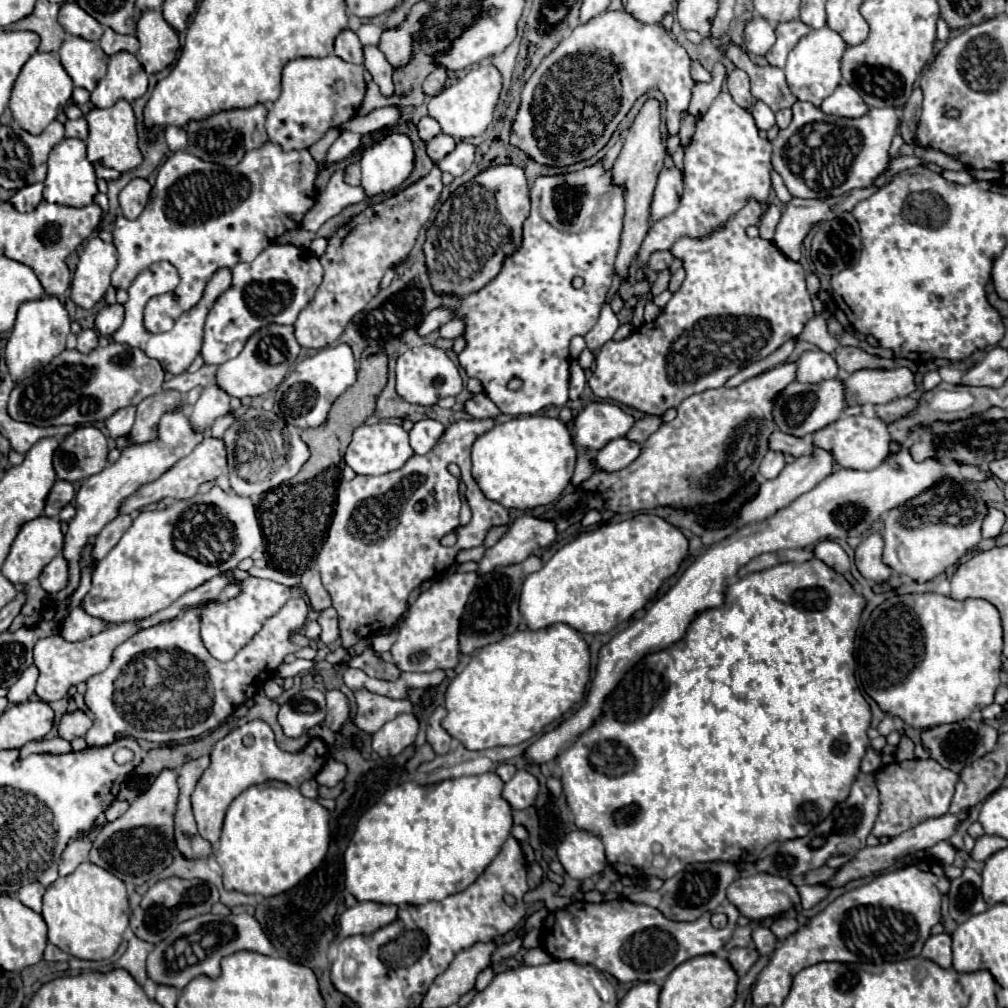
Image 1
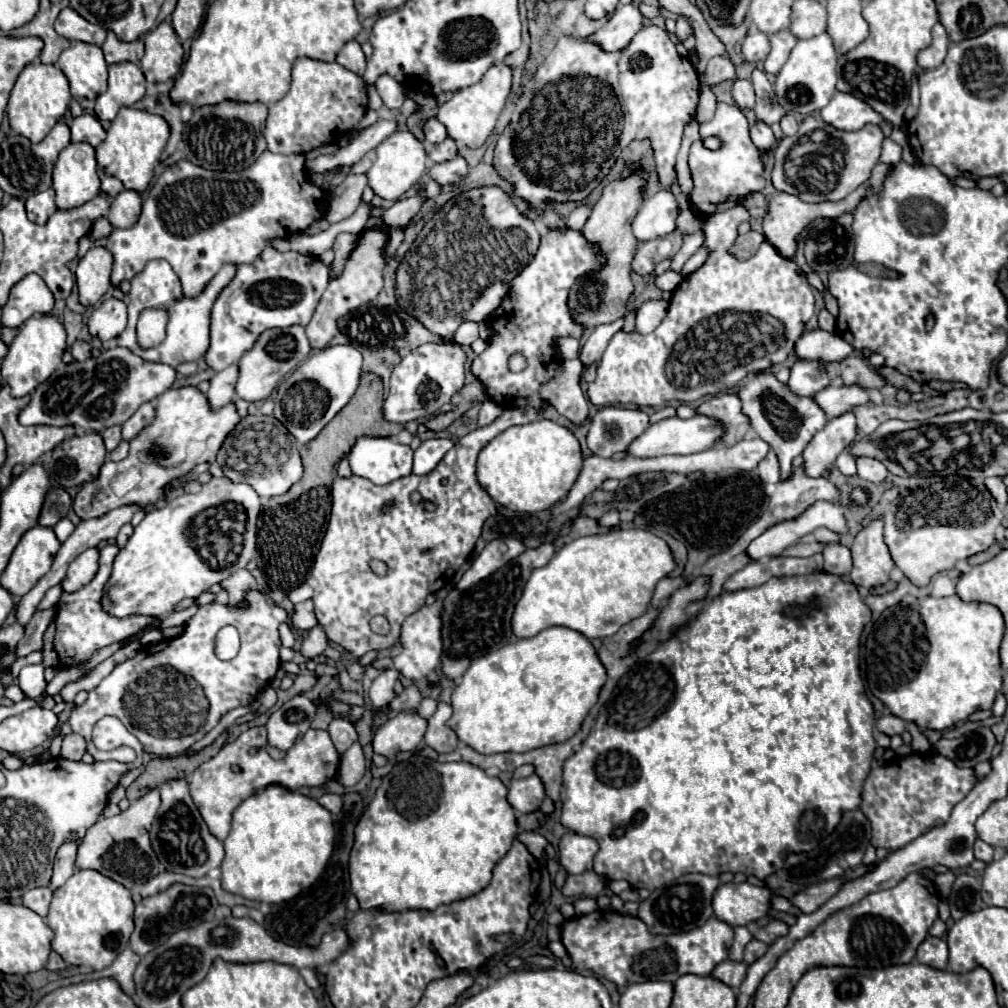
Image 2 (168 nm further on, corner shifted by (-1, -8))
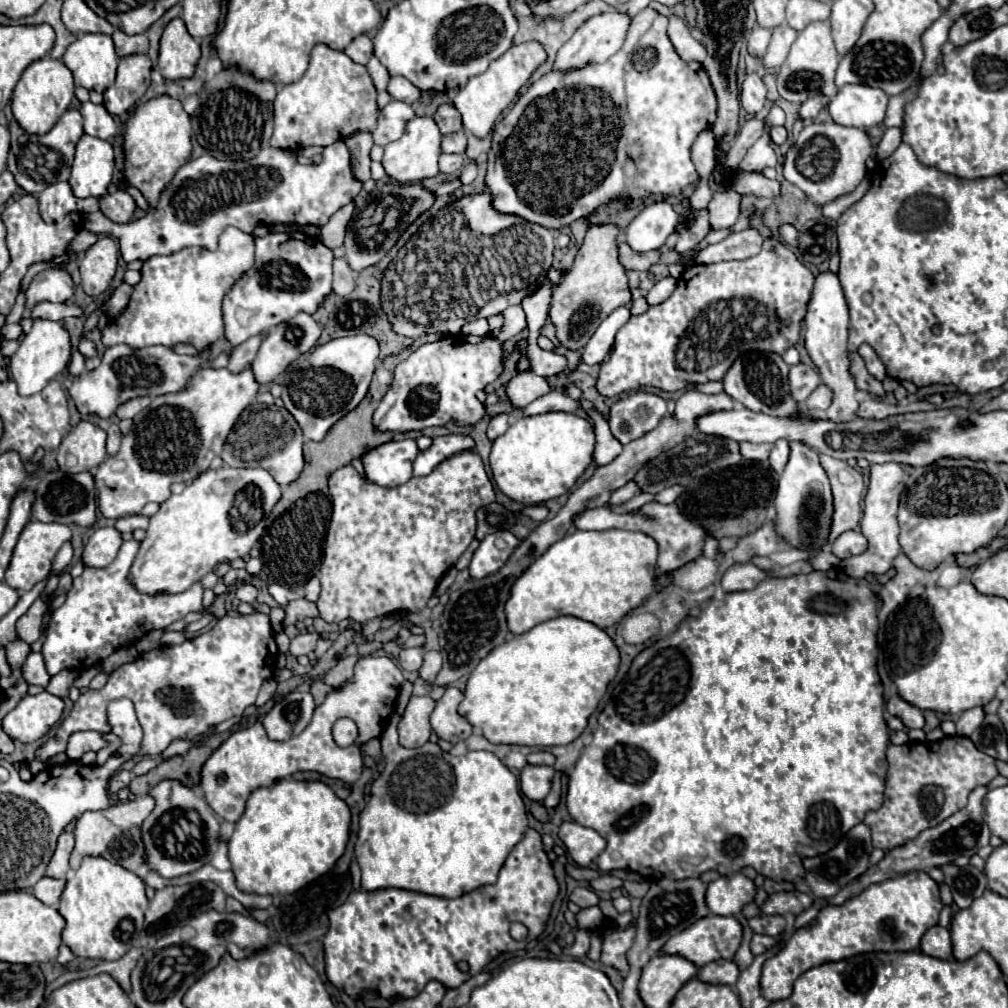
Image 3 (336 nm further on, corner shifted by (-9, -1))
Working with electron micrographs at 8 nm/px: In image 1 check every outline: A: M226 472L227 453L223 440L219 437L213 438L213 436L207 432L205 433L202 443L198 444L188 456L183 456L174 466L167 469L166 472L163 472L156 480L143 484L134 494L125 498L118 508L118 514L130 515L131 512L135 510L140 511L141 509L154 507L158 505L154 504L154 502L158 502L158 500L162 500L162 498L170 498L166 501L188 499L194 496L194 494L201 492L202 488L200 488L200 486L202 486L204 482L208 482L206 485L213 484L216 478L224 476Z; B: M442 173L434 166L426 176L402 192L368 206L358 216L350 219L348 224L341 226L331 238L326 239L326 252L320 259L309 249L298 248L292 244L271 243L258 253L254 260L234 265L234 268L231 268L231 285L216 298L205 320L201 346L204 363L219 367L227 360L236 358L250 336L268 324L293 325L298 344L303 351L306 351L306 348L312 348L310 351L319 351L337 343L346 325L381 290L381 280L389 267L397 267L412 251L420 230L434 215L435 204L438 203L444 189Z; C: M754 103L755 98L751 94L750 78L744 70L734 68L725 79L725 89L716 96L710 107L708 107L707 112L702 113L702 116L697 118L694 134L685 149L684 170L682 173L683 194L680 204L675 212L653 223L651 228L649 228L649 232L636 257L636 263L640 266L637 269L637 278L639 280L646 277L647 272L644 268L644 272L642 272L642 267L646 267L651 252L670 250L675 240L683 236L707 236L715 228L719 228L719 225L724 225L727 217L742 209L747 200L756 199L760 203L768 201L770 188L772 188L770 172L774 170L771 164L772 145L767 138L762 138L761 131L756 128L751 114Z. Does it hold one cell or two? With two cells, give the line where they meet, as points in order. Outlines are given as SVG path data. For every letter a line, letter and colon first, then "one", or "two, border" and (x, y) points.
A: one
B: two, border (320, 259), (319, 262), (323, 270), (322, 280), (312, 299), (299, 312), (293, 325)
C: two, border (724, 89), (739, 105), (750, 111)

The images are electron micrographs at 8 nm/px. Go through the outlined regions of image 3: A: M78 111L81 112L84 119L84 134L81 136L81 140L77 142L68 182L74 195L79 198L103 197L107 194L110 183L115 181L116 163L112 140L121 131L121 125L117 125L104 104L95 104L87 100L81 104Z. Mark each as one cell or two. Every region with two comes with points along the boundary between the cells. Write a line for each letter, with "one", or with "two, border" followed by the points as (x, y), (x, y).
A: two, border (84, 134), (98, 136), (111, 142)

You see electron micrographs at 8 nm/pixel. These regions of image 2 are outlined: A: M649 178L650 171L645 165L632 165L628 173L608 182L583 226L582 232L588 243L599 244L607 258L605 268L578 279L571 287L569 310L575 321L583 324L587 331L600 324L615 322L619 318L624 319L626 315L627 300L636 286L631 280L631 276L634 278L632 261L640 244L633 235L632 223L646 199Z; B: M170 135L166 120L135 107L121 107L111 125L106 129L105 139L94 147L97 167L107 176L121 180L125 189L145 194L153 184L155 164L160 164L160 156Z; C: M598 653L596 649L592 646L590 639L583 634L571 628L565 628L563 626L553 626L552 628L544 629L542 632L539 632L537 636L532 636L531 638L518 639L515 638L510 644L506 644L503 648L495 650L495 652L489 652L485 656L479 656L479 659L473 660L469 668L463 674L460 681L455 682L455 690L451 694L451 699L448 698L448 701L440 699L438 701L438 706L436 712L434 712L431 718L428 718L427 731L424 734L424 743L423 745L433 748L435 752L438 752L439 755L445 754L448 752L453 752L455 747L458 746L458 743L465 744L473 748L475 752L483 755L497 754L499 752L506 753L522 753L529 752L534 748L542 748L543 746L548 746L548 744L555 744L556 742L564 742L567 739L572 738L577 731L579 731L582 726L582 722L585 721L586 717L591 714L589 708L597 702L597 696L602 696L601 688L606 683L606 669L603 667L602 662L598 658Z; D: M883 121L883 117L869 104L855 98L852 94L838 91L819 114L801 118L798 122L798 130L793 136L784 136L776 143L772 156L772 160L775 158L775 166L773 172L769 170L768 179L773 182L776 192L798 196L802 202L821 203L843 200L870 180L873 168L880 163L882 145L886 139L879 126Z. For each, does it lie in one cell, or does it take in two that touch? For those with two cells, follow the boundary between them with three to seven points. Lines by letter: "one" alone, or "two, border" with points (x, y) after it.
A: one
B: one
C: two, border (448, 701), (451, 707), (451, 715), (445, 722), (460, 742)
D: two, border (819, 114), (824, 121), (843, 130), (856, 130), (867, 123), (876, 123), (878, 125)

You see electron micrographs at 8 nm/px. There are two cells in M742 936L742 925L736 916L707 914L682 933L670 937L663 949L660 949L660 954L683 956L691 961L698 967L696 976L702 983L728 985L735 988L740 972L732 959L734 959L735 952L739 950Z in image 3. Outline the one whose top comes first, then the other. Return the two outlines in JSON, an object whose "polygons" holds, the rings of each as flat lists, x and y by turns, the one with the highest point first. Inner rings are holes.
{"polygons":[[[707,914,703,919,698,919,697,922,687,927,682,933,670,937,663,949,660,949,660,954,683,956,701,968,718,959,734,959,735,952,739,950,742,936,742,925,736,916]],[[718,959,698,968,696,976,702,983,728,985,735,988,739,975,739,968,733,960]]]}

